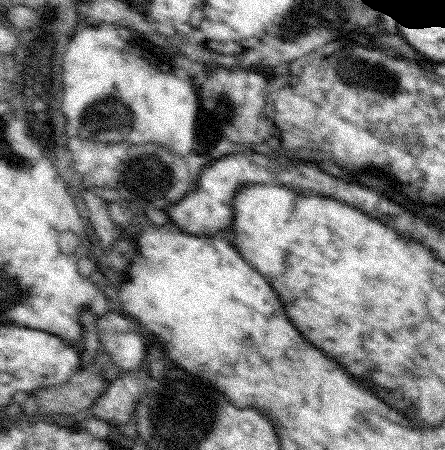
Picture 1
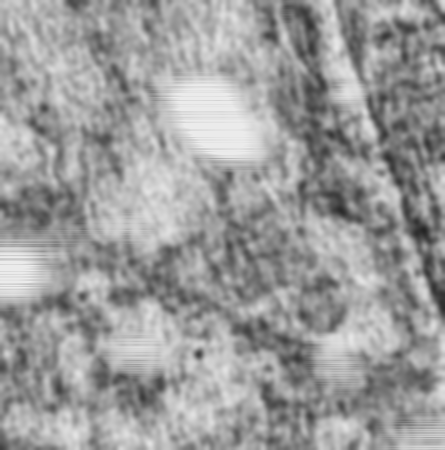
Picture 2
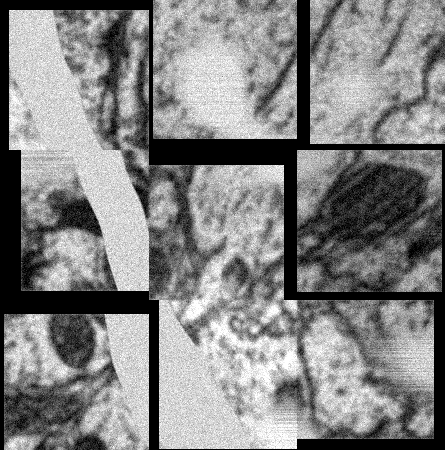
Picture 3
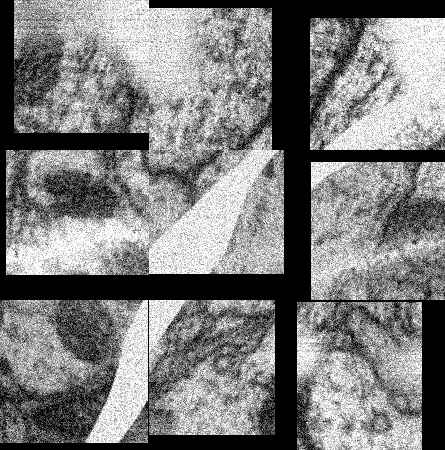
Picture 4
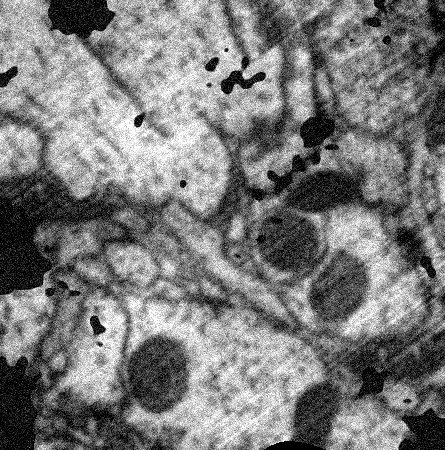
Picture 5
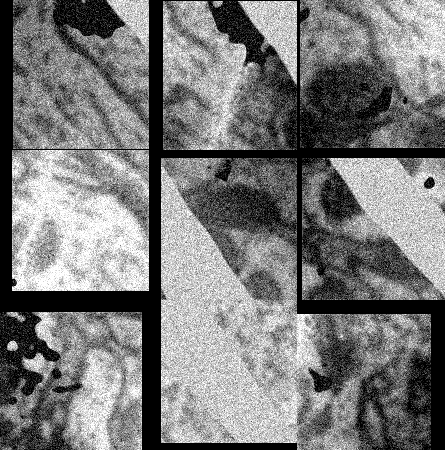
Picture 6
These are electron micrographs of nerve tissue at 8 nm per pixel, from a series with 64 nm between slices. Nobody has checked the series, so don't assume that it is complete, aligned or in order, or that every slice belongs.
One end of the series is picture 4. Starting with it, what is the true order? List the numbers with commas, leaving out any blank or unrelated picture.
4, 1, 2, 3, 5, 6

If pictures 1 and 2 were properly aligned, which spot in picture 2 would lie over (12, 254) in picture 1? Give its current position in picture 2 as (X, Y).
(174, 378)

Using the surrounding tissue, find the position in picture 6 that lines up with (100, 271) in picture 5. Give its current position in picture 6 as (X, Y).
(98, 326)

